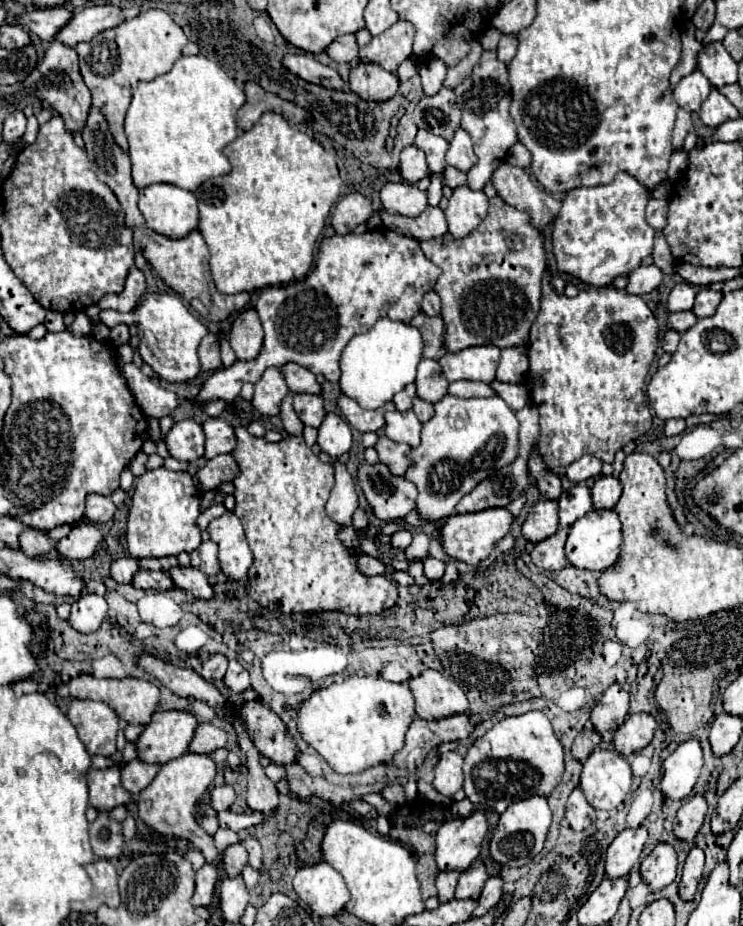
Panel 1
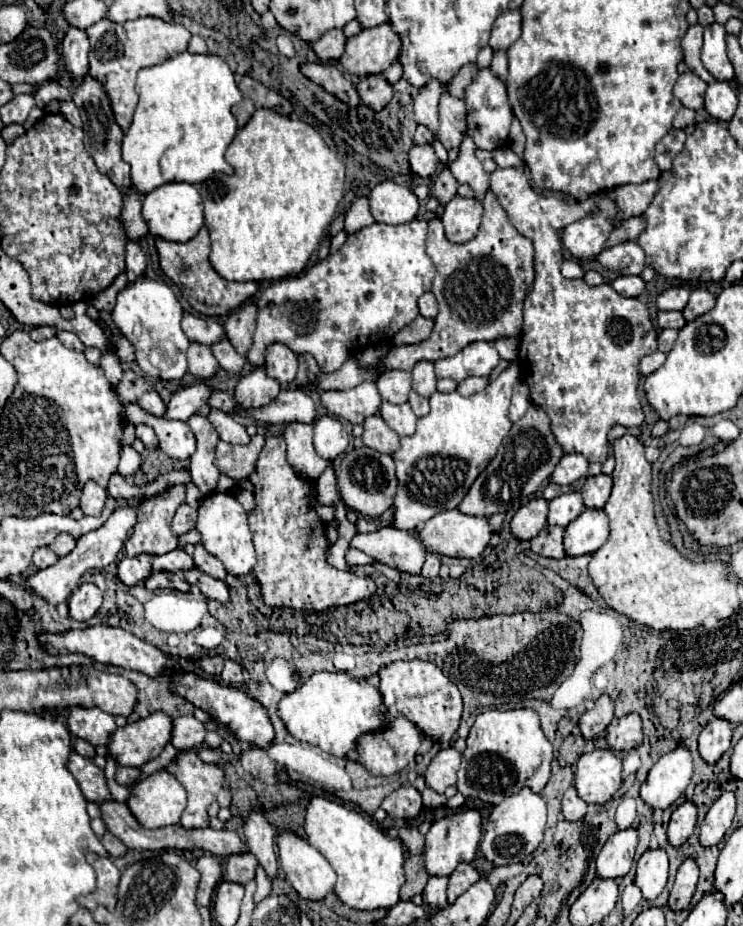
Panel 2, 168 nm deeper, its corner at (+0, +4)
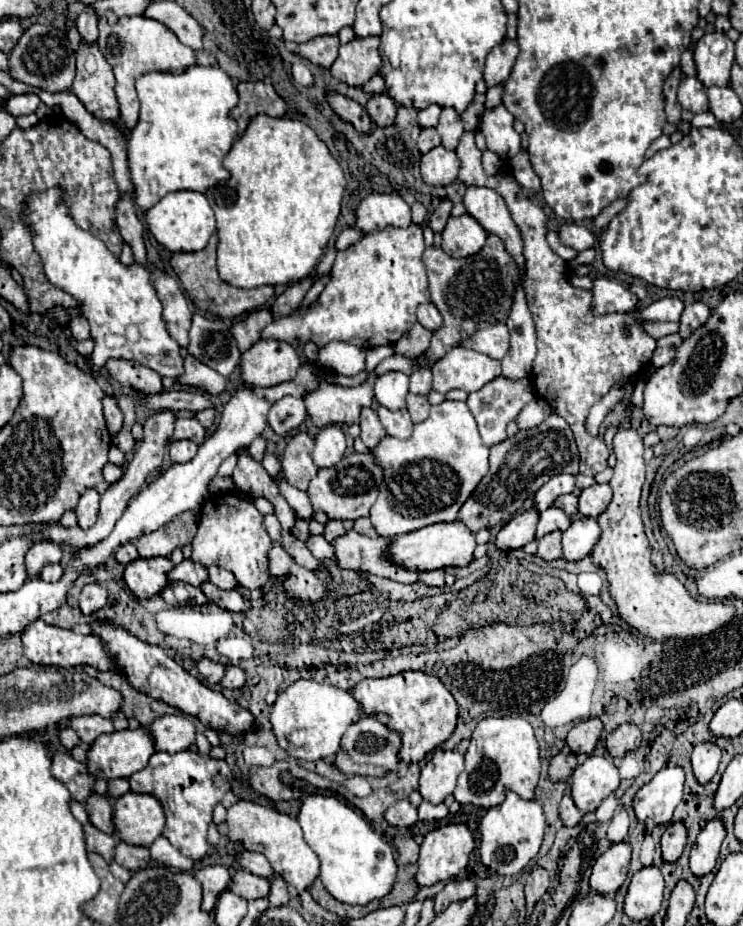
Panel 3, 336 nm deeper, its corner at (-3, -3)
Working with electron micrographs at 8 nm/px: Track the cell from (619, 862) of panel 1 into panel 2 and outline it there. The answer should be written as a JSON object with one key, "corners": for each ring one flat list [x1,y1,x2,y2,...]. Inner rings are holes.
{"corners":[[635,829,617,831,607,839,597,857,597,875,603,879,617,879,629,873,639,833]]}

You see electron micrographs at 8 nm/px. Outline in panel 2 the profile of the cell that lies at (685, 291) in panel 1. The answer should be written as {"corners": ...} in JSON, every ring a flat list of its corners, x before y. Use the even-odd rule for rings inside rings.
{"corners":[[671,287,657,297,657,307,659,311,675,311,675,309,681,311,687,305,689,295,691,293,685,287]]}

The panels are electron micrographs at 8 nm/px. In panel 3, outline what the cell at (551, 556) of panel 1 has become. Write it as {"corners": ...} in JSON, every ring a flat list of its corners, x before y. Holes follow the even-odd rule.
{"corners":[[554,530,554,532,546,534,544,538,538,540,538,552,536,552,536,556,540,556,542,560,562,558,560,540,562,540,562,532,560,532,560,530]]}

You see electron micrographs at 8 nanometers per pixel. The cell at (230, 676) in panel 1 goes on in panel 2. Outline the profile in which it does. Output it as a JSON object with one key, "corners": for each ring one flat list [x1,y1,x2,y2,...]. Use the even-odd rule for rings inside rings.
{"corners":[[231,659,225,661,225,669,223,669,221,677,223,677,223,681,229,683,229,685,241,685,241,683,245,681,243,667,241,667,237,661,231,661]]}

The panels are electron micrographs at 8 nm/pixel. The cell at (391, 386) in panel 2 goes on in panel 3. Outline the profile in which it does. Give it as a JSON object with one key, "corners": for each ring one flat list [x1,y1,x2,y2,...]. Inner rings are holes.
{"corners":[[388,372,376,378,374,398,388,410,402,410,406,406,408,376,402,372]]}

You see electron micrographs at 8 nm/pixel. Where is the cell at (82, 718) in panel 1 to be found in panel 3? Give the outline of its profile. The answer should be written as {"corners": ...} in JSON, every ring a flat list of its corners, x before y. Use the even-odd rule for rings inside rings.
{"corners":[[76,716,76,718,72,718,70,726,78,734,78,738,86,744,92,744,100,734,114,732,112,720,102,718,102,716]]}

